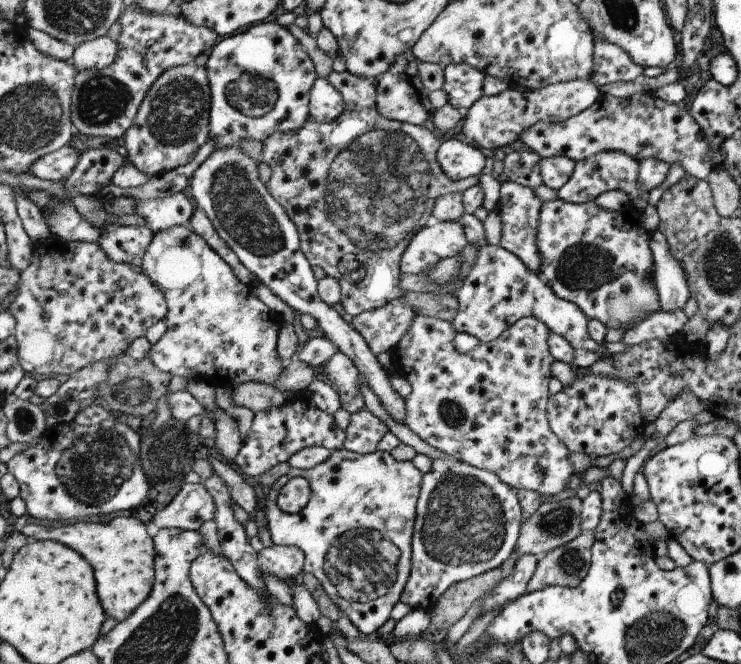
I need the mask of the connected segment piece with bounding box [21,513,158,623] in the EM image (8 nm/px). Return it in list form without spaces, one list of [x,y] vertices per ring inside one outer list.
[[[131,513],[118,514],[110,522],[77,522],[66,526],[31,522],[21,531],[32,540],[56,540],[80,552],[94,566],[98,593],[106,613],[119,623],[129,619],[154,590],[158,556],[154,537],[149,536],[146,524]]]

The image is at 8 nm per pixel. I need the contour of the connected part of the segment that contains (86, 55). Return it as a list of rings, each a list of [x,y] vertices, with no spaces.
[[[109,36],[91,39],[76,47],[71,63],[79,71],[110,67],[120,52],[119,41]]]

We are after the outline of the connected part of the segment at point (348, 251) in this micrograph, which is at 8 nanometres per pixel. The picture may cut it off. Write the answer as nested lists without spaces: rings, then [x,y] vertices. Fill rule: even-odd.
[[[333,70],[327,77],[335,88],[342,92],[346,100],[346,110],[333,122],[322,123],[313,119],[307,121],[299,131],[291,131],[288,133],[279,133],[271,135],[263,144],[265,145],[263,160],[272,168],[272,177],[268,180],[267,186],[269,192],[279,201],[279,204],[286,208],[287,214],[291,220],[297,225],[298,231],[302,237],[302,249],[306,253],[310,263],[325,269],[327,276],[336,278],[342,286],[341,304],[344,310],[354,318],[357,318],[362,312],[372,311],[387,306],[395,299],[401,299],[404,296],[404,290],[400,287],[400,282],[404,272],[401,268],[403,253],[407,250],[411,239],[427,224],[433,222],[433,212],[436,200],[443,195],[462,192],[478,185],[481,182],[481,175],[472,176],[460,181],[454,181],[439,164],[438,150],[443,141],[437,132],[429,132],[425,126],[412,125],[411,123],[402,123],[399,121],[389,120],[379,112],[377,104],[378,81],[367,77],[360,77],[350,73],[337,72]],[[360,266],[365,268],[365,277],[350,278],[347,275],[350,271],[358,269]]]

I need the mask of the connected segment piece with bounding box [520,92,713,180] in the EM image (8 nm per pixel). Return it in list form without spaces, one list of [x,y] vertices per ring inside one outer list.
[[[634,93],[625,98],[600,96],[593,106],[565,123],[537,123],[520,140],[543,159],[568,156],[579,162],[601,151],[621,151],[639,162],[651,157],[669,166],[677,163],[696,179],[705,180],[713,170],[704,134],[695,120],[681,105],[665,102],[653,93]]]

